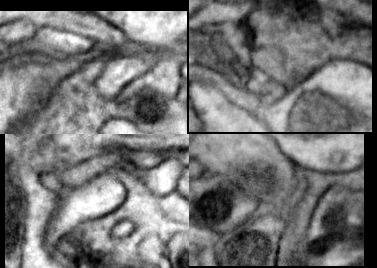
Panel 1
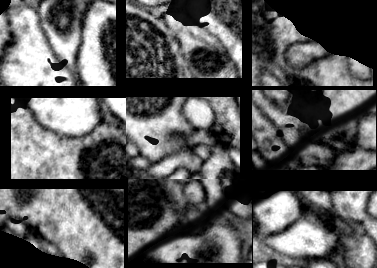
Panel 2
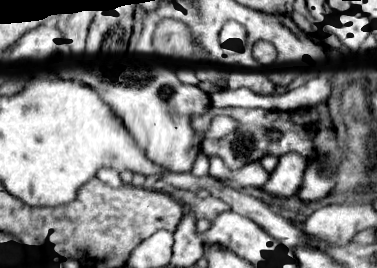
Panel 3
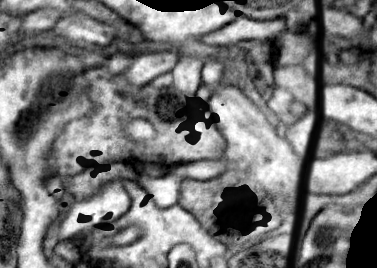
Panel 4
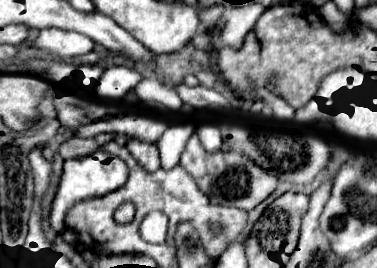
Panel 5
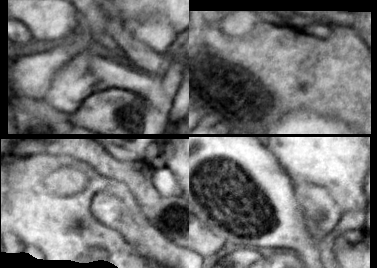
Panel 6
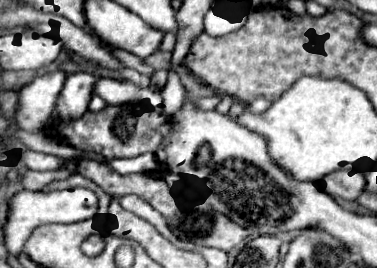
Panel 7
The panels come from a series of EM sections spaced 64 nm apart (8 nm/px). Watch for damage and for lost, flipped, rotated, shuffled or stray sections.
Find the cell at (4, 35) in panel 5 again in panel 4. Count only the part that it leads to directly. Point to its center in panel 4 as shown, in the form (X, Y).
(43, 20)

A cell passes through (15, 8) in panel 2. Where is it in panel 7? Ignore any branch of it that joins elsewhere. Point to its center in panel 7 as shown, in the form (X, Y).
(321, 125)

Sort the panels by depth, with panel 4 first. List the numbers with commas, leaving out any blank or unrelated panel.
4, 1, 5, 3, 7, 6, 2

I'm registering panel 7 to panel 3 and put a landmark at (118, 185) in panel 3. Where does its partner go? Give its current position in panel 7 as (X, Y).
(252, 94)

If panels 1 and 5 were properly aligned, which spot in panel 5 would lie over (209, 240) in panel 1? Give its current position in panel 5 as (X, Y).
(231, 217)

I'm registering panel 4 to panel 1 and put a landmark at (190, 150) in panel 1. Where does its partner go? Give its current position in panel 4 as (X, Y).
(218, 165)

